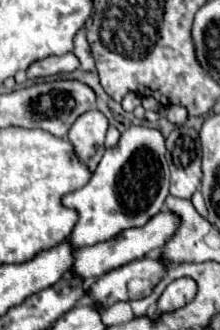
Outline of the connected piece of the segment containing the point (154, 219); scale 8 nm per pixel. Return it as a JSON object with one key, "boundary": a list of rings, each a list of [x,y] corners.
{"boundary":[[[163,210],[155,216],[151,216],[151,220],[143,226],[143,228],[129,228],[127,232],[121,232],[119,236],[107,240],[107,242],[99,242],[95,244],[95,248],[79,248],[75,252],[75,274],[89,280],[89,278],[97,278],[113,268],[119,268],[131,260],[139,260],[143,256],[147,256],[151,250],[159,250],[167,244],[167,240],[173,238],[173,234],[179,230],[181,218],[175,212]]]}

